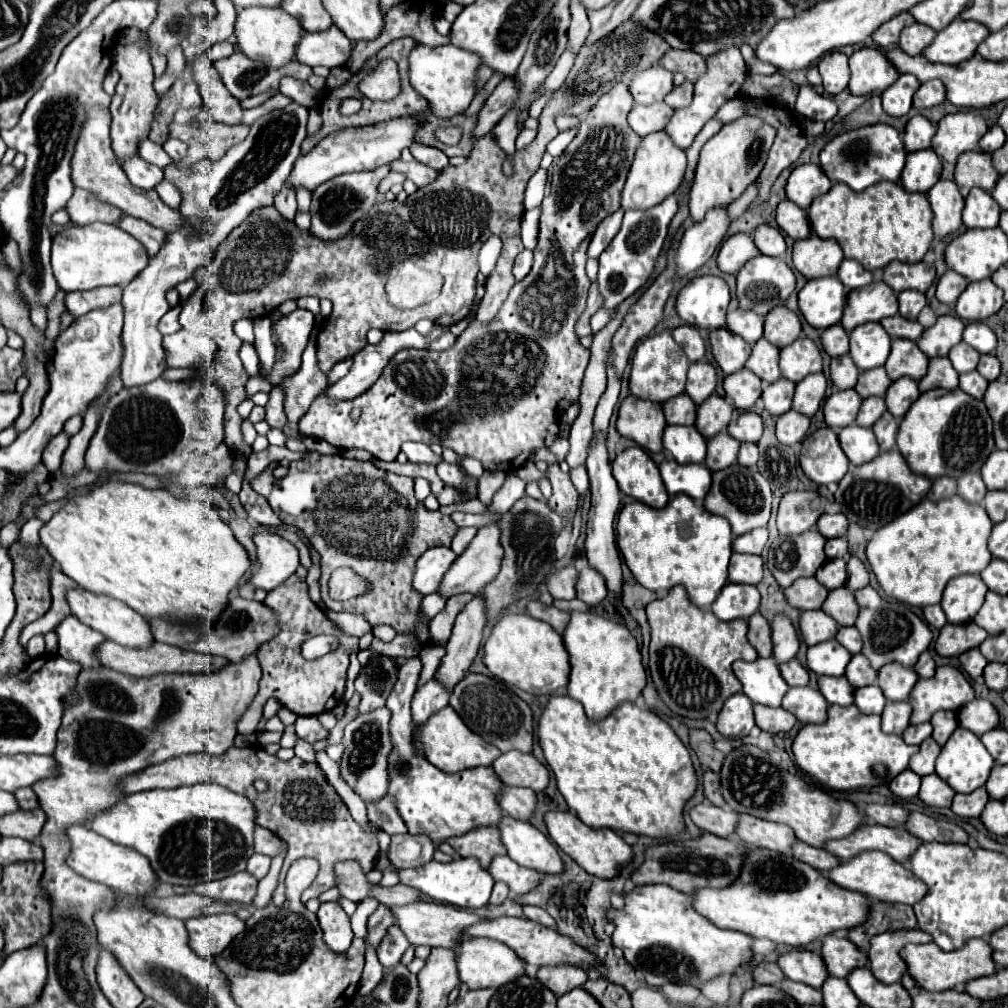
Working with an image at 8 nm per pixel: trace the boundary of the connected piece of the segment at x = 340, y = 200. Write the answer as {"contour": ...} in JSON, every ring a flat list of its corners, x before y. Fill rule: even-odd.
{"contour":[[380,166,376,170,366,170,366,172,356,172,356,174,340,174,324,184,320,184,314,192,312,192,312,206,310,206,310,214,312,214,312,226,310,226,310,234,322,240,336,240,342,238,352,224,362,218,374,204,376,204,376,186,380,184,380,180,388,174,388,166]]}

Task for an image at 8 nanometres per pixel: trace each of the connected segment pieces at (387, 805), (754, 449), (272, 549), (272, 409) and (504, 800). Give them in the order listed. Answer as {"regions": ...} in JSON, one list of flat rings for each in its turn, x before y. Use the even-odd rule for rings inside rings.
{"regions":[[[384,796,380,802,368,806,368,820,390,836,406,832,406,826,388,796]],[[742,444,738,452,740,466,754,466,758,462,758,446,756,444]],[[258,532,254,534,258,568,250,576,250,584,262,590,274,590,288,576,292,576,300,564,298,550,278,534]],[[276,386,272,392,270,392,270,400,266,404,266,416,264,420,272,426,272,428,282,428,286,424,286,416,284,416,284,410,282,410,282,388]],[[502,784,498,792,498,804,508,816,518,818,518,820,528,820,534,812,536,794,530,788]]]}

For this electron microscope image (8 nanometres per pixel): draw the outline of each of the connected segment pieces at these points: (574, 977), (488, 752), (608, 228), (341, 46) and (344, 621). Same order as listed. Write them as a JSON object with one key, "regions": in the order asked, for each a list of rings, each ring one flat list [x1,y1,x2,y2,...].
{"regions":[[[574,964,542,966,542,968,538,970,536,978,538,978,546,988,550,988,556,996,566,994,568,990,578,988,578,986,582,986,582,984,588,980,586,972,584,972,580,966,574,966]],[[442,708,436,714,432,714,424,724,414,728,414,738,416,742,422,744,426,758,440,770,452,774,452,772,460,772,466,768,478,768,478,766,490,766,502,752,488,744,484,738,480,738,478,734,474,734,472,730,468,730,468,726,464,726,462,718,450,708]],[[620,208,616,214,604,218,604,222,600,222,600,226,596,228,596,232,594,232,594,236,592,236,592,242,590,242,590,246,588,246,588,258,594,258,594,260,596,260,596,258,606,250,606,246,612,242,612,238,614,238,616,232,620,230,622,214,624,214,624,210]],[[336,26,324,32,306,32,296,46,296,60,306,66,336,68,346,64,352,50,352,42]],[[322,600,318,602,318,606,324,610,324,614,326,614,332,622,336,622,336,624,338,624,346,634,350,634,350,636,360,638,360,636,364,636,366,632,372,630,372,626,368,624,368,620,366,620,362,614,356,614,356,612,334,612,334,610,330,610]]]}

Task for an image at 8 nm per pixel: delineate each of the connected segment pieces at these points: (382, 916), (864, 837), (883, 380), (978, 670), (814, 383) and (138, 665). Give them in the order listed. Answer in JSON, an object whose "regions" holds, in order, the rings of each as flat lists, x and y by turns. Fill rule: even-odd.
{"regions":[[[380,904,376,908,376,912,368,918,368,936,366,936,366,942,372,944,374,948,378,948,378,944,382,942,382,938,388,934,388,928,394,924,394,916,392,912]],[[862,824,854,834,846,838,828,840,824,844,824,850,838,856,840,860,850,860,852,856,864,850,880,850,906,866,908,858,912,856,912,850,916,850,916,844,920,844,918,838,908,834,904,828]],[[874,368,874,370,866,370,860,374,858,384,856,384,856,392,862,398,870,398,870,396,884,396,888,386,892,384,892,380,888,378,884,368]],[[974,648,974,650,968,650,968,652,960,654,960,664,962,664,962,668,968,672,970,678,978,678,978,676,982,676,982,670,984,670,984,666,986,666,988,662,986,662,984,656,980,654,980,650]],[[810,374,808,378,804,378,804,382,796,384,796,394,794,394,794,402,792,408,808,418,812,418,816,414,816,410,820,408,820,402,826,394,826,378,824,374]],[[104,640,98,648,96,648,96,658,100,660,100,664,106,664,114,670,126,672,130,676,154,676,160,672,216,672,222,666,228,664,226,658,222,656,212,656,212,654,200,654,200,652,188,652,188,650,180,650,176,646,170,644,160,644,154,642,152,648,144,648,144,650,132,650,128,646,118,646,116,642,108,642]]]}

